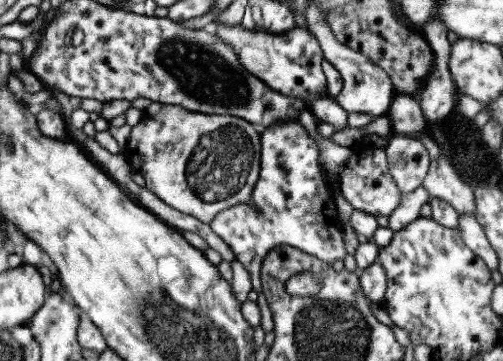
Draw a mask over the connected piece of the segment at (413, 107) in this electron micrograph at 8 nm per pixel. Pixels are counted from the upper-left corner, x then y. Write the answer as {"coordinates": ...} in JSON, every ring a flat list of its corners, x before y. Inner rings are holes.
{"coordinates":[[395,94,385,115,391,122,391,133,409,136,414,140,419,132,425,130,426,119,414,95]]}

